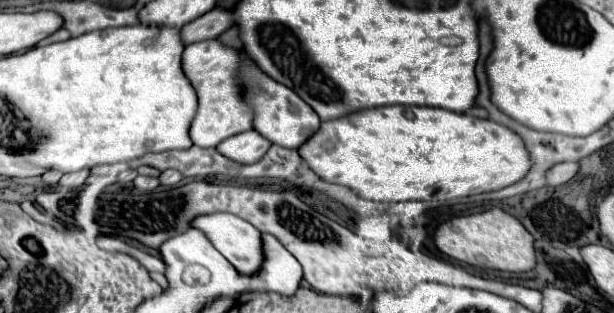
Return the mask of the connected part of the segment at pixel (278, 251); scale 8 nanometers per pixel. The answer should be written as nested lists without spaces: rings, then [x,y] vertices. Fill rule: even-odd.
[[[262,233],[264,266],[256,272],[258,292],[278,292],[282,296],[294,296],[302,282],[300,262],[270,234]],[[258,282],[262,288],[258,288]]]

